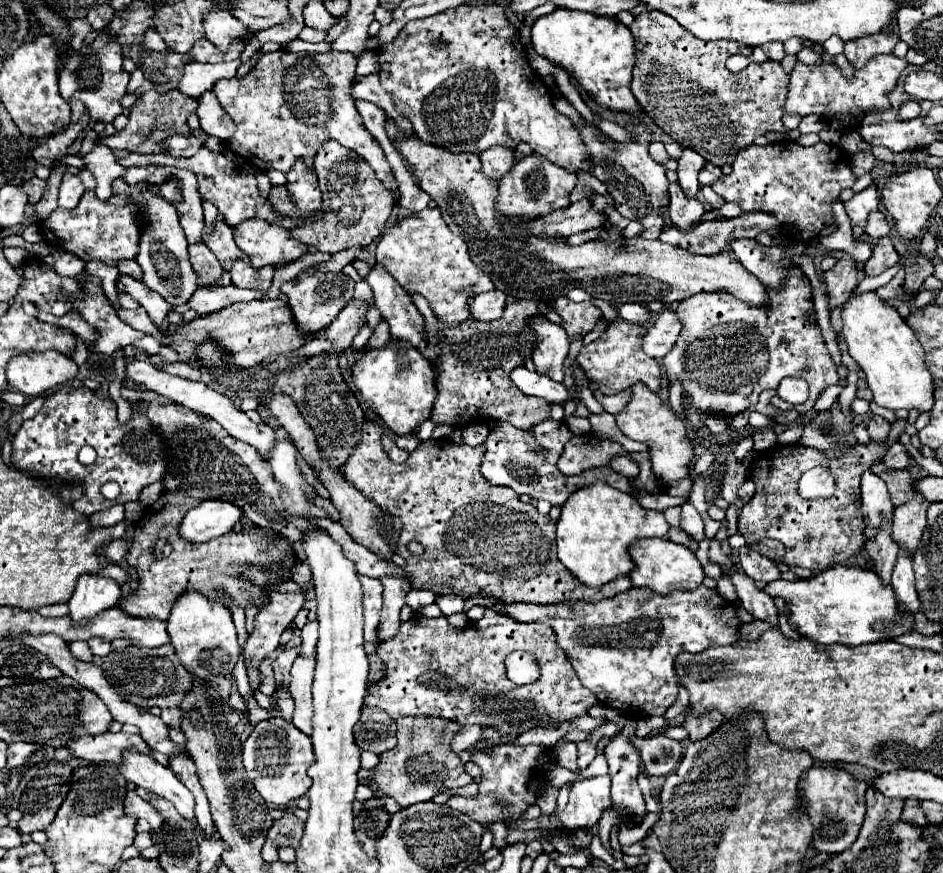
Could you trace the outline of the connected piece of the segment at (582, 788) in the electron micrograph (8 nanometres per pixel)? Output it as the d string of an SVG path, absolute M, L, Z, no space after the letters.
M609 776L575 782L569 792L567 808L555 808L551 818L561 822L567 832L591 830L599 822L601 812L611 806L609 784Z

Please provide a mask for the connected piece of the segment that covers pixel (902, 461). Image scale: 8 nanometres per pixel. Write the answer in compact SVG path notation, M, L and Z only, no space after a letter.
M895 442L887 454L883 456L883 462L887 464L887 468L907 468L911 462L911 456L907 452L907 448L901 442Z

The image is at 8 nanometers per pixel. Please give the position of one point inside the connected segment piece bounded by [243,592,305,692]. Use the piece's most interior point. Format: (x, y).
(271, 621)

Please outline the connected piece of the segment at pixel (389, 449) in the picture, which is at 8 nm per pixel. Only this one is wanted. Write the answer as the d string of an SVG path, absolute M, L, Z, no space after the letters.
M383 438L383 444L385 444L385 452L387 452L387 456L393 460L393 462L405 462L407 458L409 458L409 452L407 450L403 450L403 448L397 448L395 446L395 442L391 440L391 438Z

